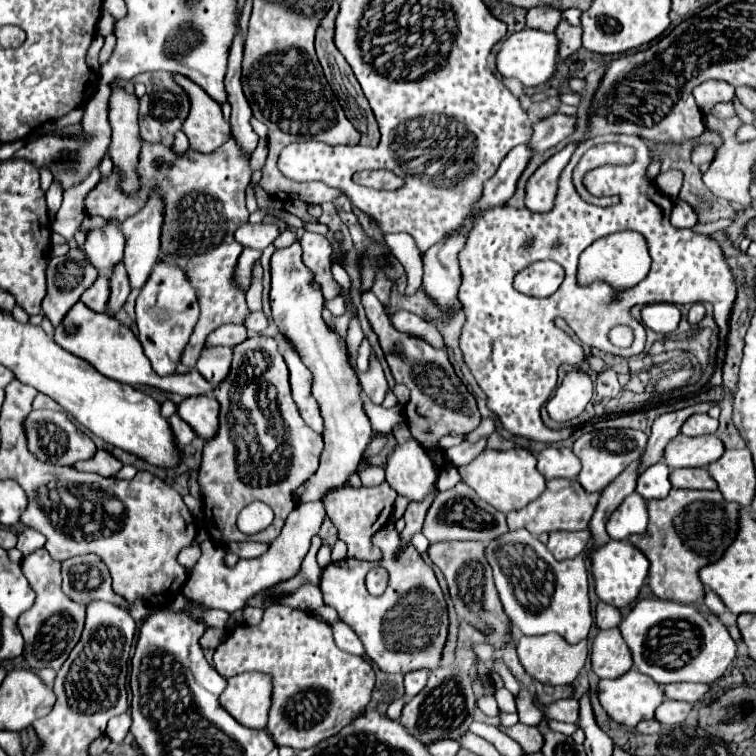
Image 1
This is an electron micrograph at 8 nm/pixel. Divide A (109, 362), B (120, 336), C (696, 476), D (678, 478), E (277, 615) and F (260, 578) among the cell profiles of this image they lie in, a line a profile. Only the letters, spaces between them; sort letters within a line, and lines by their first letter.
A B
C D
E
F

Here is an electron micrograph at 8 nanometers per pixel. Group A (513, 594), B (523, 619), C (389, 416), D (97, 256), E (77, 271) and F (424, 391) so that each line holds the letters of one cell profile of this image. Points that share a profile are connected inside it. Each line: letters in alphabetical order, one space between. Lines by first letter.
A B
C
D
E
F

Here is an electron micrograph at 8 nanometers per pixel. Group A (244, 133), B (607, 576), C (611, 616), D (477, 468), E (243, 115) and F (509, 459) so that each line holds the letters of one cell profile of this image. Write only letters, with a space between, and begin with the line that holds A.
A E
B
C
D F

